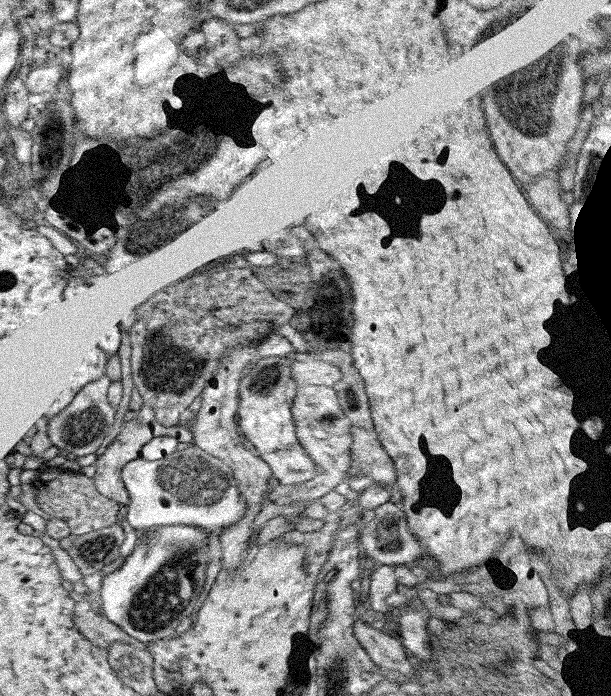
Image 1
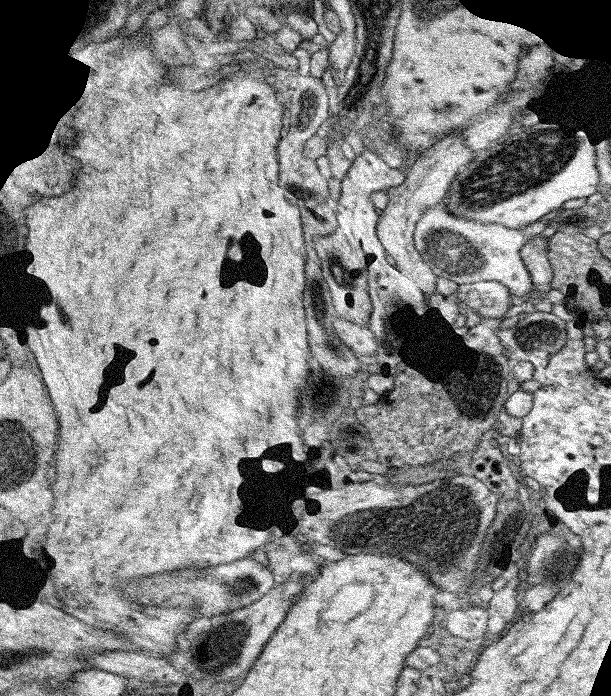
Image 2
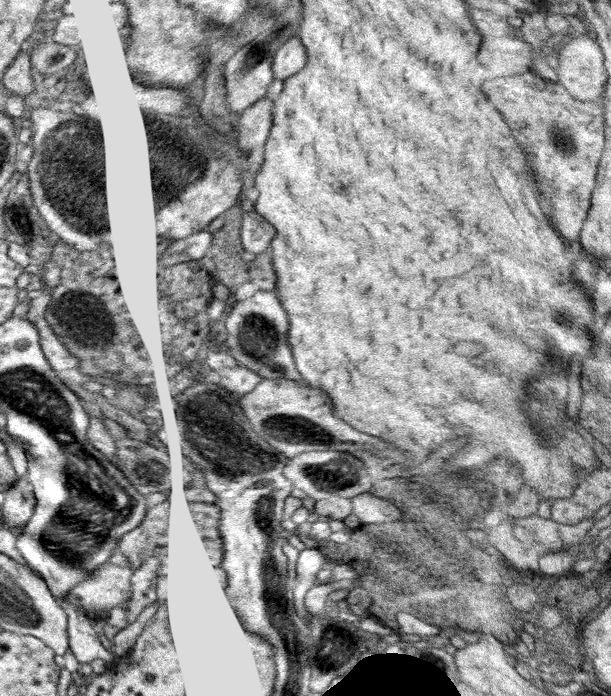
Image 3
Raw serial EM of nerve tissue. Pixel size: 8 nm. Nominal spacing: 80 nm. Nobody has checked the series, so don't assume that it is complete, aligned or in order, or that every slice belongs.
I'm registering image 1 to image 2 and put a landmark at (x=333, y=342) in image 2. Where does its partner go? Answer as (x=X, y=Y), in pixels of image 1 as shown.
(x=329, y=364)

